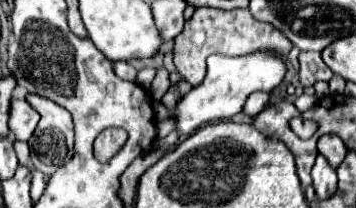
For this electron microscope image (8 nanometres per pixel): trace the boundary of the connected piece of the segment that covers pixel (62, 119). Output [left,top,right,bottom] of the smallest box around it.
[25,93,73,177]

